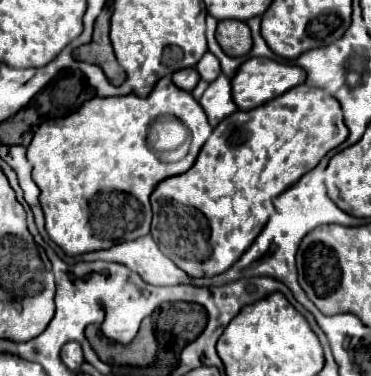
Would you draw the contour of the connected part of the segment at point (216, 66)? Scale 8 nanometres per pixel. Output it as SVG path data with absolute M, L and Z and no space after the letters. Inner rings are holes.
M206 52L202 56L202 60L196 64L196 70L198 70L198 74L200 74L202 80L212 82L220 74L220 62L218 62L218 58L214 58L214 54Z

